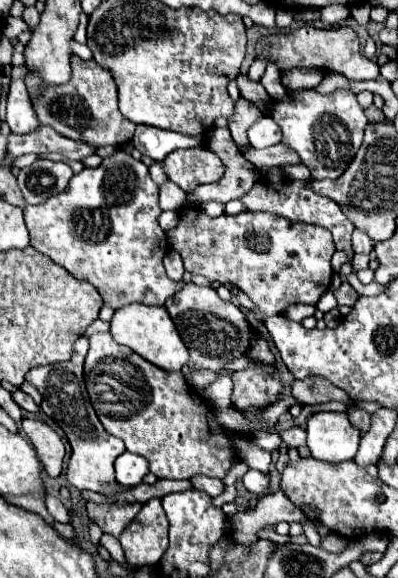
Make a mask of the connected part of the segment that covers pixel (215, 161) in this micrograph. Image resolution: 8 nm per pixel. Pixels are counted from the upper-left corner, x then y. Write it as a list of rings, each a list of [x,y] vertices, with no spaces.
[[[208,146],[174,150],[164,158],[162,164],[166,176],[184,192],[192,192],[198,184],[218,182],[226,172],[222,160]]]

